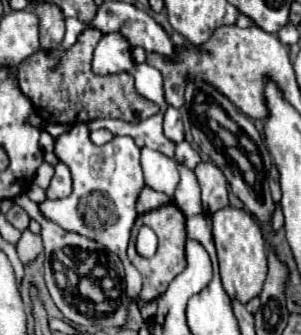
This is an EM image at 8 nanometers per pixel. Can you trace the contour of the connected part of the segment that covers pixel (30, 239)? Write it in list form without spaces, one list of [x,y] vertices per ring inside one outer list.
[[[29,228],[23,230],[23,236],[17,244],[17,254],[21,258],[23,264],[29,264],[31,260],[35,260],[35,256],[43,250],[43,244],[41,244],[41,236],[39,234],[33,234]]]

